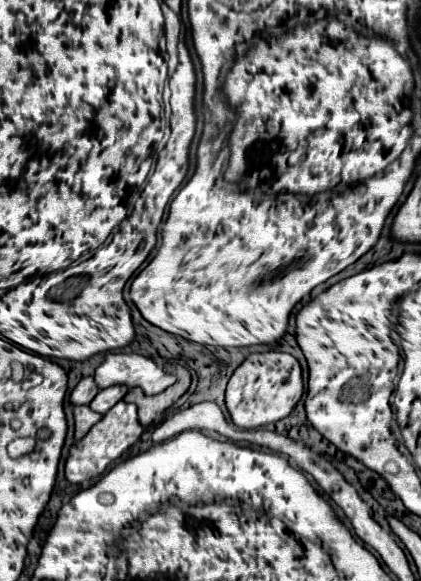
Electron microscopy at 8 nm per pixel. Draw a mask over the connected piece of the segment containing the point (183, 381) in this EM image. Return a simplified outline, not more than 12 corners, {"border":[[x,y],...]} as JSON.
{"border":[[178,363],[164,365],[178,377],[170,389],[148,397],[134,387],[124,401],[138,407],[144,427],[152,425],[188,391],[190,371]]}

